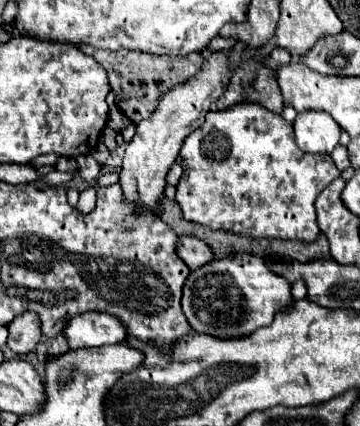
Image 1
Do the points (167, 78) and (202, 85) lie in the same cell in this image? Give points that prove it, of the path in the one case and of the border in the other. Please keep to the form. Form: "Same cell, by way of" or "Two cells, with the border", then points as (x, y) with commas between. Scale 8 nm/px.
Two cells, with the border (152, 115), (157, 109), (159, 100), (167, 92), (170, 92), (170, 89), (186, 84), (186, 81), (198, 76), (198, 73), (203, 71), (206, 55)

